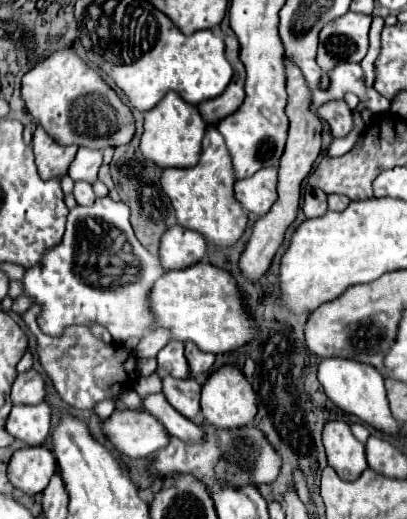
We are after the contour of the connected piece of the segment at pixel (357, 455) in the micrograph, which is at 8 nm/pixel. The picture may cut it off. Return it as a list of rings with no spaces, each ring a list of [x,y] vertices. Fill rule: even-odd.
[[[327,422],[323,430],[323,446],[329,466],[333,466],[343,480],[355,480],[367,468],[365,444],[353,436],[347,422]]]

